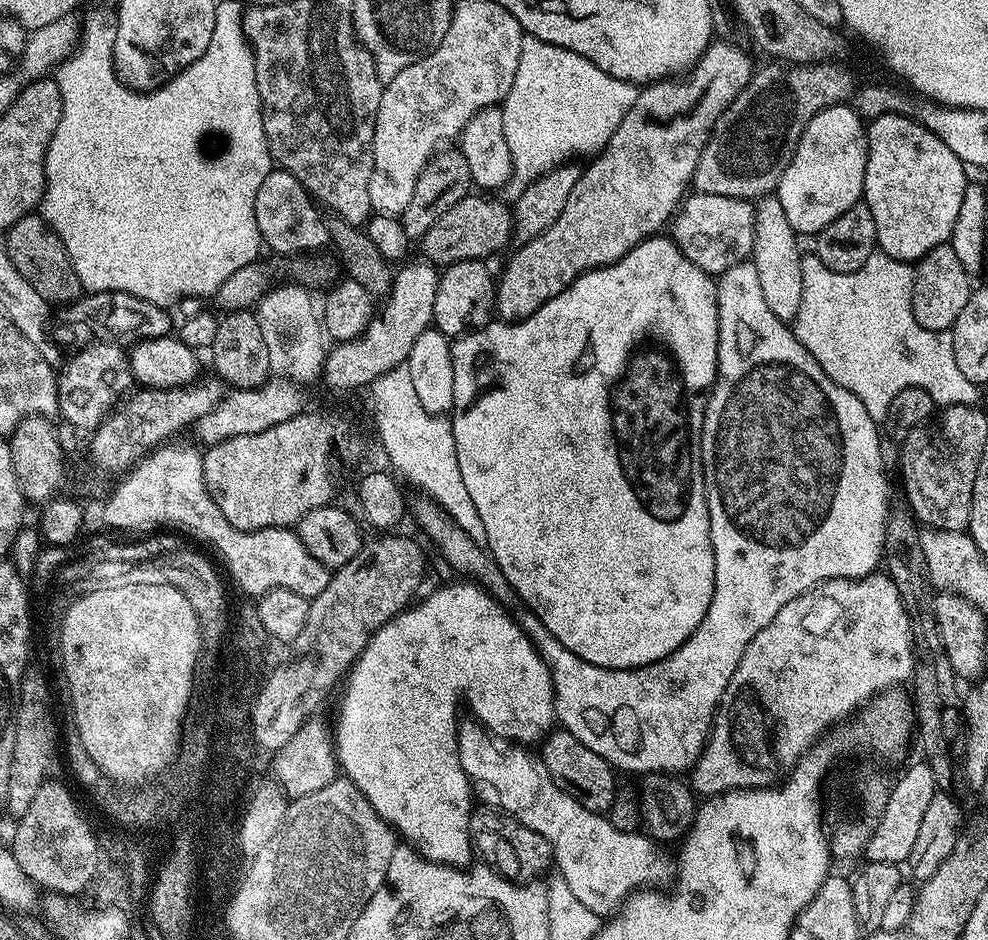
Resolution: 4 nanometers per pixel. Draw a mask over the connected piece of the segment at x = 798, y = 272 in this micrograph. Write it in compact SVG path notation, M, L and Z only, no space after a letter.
M775 196L759 199L756 204L755 246L752 263L758 271L762 294L770 312L784 323L795 321L802 302L803 253L796 242L798 234L783 213L782 204Z

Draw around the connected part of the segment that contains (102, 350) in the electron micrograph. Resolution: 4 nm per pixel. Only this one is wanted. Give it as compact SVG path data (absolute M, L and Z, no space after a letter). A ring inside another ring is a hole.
M111 342L91 343L81 352L74 353L69 360L67 357L56 377L59 415L64 415L65 425L77 430L94 430L134 384L126 352L121 345Z

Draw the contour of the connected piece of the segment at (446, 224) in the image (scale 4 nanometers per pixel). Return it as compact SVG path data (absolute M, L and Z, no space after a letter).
M487 195L464 196L421 237L420 246L424 248L427 261L445 268L456 261L486 260L508 242L511 243L514 236L514 214L511 207L484 196Z

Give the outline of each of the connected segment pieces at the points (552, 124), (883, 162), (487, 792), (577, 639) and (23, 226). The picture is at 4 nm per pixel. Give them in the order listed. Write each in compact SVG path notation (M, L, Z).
M525 35L522 54L518 54L518 74L514 74L514 86L510 86L510 94L502 101L506 146L510 146L515 175L527 182L559 164L580 158L576 156L586 152L599 153L610 142L614 130L618 130L618 122L626 118L626 110L634 106L637 91L637 85L598 70L598 66L585 56L550 42L542 42L536 36Z
M891 112L867 125L868 157L863 203L868 204L877 226L879 251L895 260L921 260L934 246L949 243L962 194L970 182L966 166L926 126Z
M479 723L464 724L456 736L454 747L462 762L462 770L472 785L473 793L480 796L492 810L507 814L519 824L525 824L530 830L542 834L552 847L552 859L559 879L570 886L570 890L589 910L601 918L613 915L637 890L645 886L656 886L668 876L668 860L659 852L657 841L651 835L640 832L623 832L615 828L607 815L586 810L570 794L566 794L563 786L553 780L546 770L543 759L531 756L531 751L517 746L515 743L493 736L487 728Z
M657 234L642 241L634 250L630 250L612 264L605 264L602 268L594 268L590 272L584 272L562 294L550 298L534 314L530 314L525 320L515 322L489 322L476 332L469 332L451 341L452 365L454 366L454 402L450 419L452 433L454 434L454 450L458 454L458 470L462 470L462 482L466 491L470 493L470 499L474 502L474 510L478 510L478 518L482 518L482 526L486 526L486 545L496 565L500 567L500 573L504 575L504 583L509 589L512 588L520 595L520 600L529 609L531 615L539 618L542 626L550 630L566 650L578 654L586 662L594 662L594 666L603 668L641 668L647 664L658 662L666 658L678 646L682 646L698 630L702 618L706 618L706 610L710 606L710 598L714 594L714 550L710 538L710 518L708 517L708 494L704 490L704 467L702 466L702 426L704 425L704 407L708 404L708 393L711 392L716 382L716 363L718 362L718 332L719 332L719 308L716 297L717 281L709 273L704 272L690 258L686 258L676 241Z
M43 215L18 218L3 240L8 257L14 262L14 270L18 270L18 274L22 274L22 278L26 278L26 282L30 282L30 286L34 286L34 290L38 290L49 305L71 304L82 295L80 279L78 274L74 274L74 266L62 246L62 238L58 238L55 230L44 221Z

